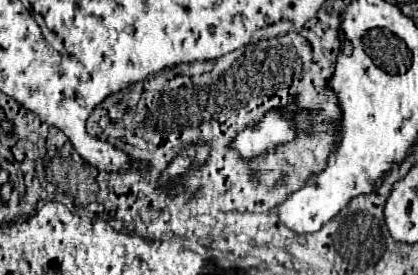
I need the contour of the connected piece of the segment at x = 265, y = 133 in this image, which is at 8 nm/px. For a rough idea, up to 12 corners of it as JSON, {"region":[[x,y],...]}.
{"region":[[274,109],[232,145],[252,159],[290,141],[290,119]]}

